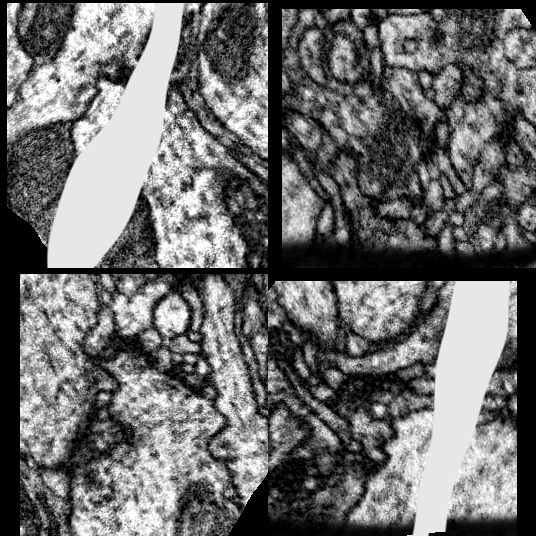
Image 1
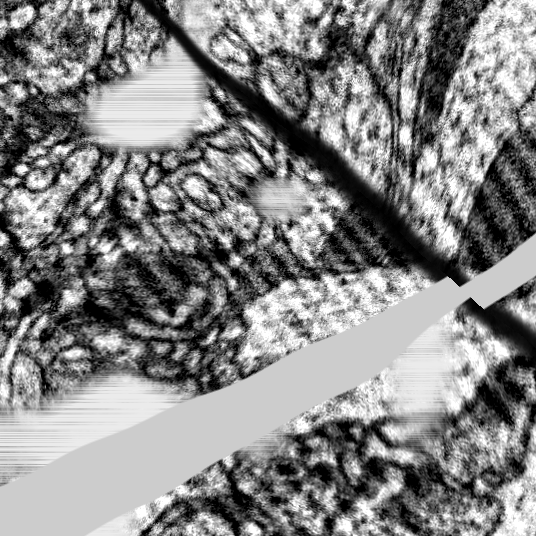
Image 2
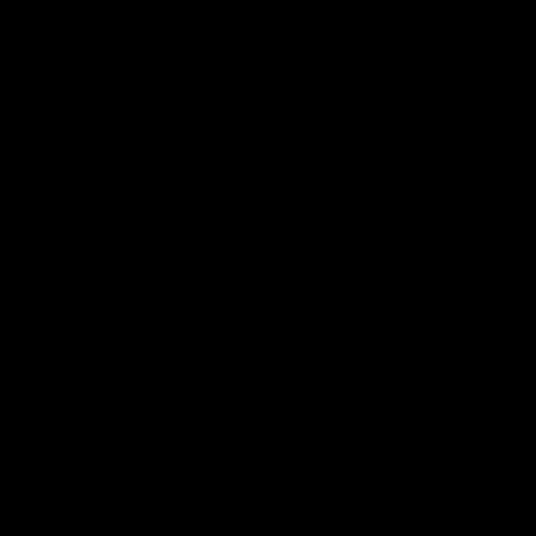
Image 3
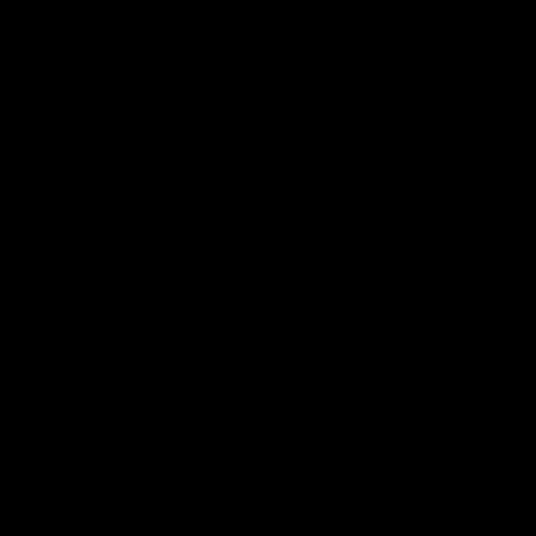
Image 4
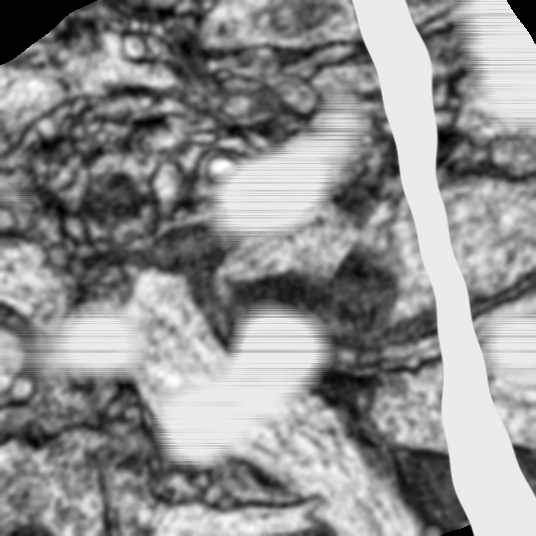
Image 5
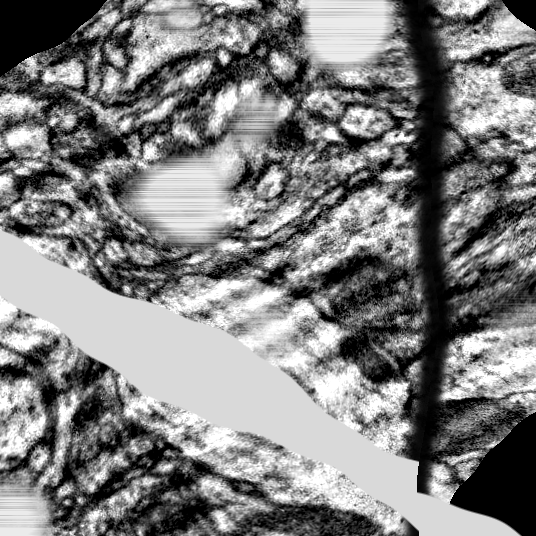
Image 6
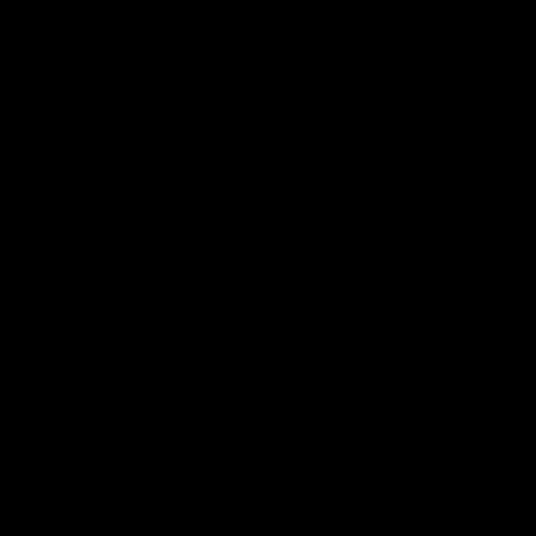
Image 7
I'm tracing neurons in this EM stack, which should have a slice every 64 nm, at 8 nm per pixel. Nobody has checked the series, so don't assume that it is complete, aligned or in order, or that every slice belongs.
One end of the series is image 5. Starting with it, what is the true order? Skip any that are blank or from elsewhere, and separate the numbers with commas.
5, 2, 6, 1

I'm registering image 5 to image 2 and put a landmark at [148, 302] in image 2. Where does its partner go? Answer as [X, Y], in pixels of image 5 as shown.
[94, 211]

